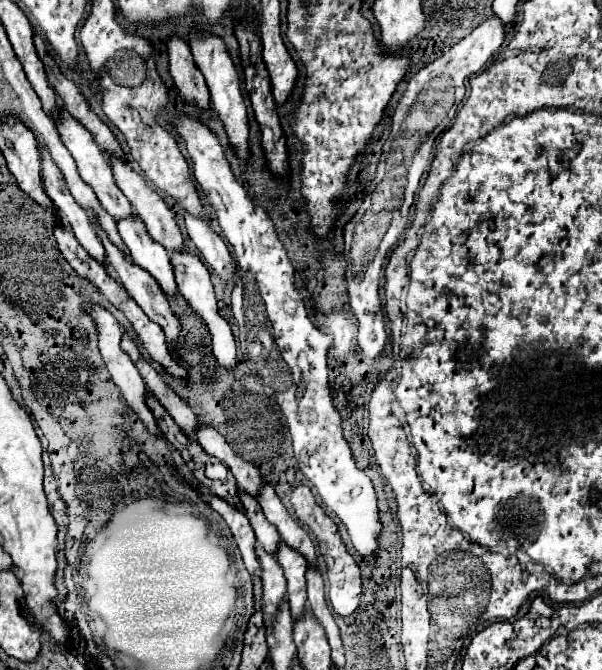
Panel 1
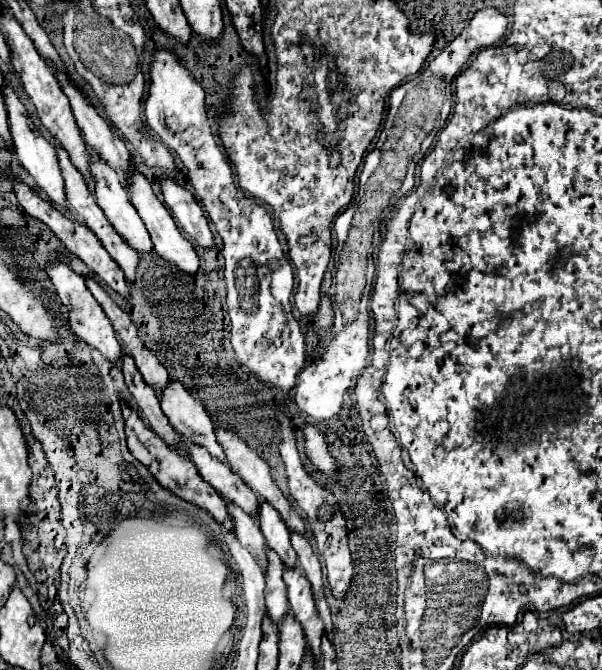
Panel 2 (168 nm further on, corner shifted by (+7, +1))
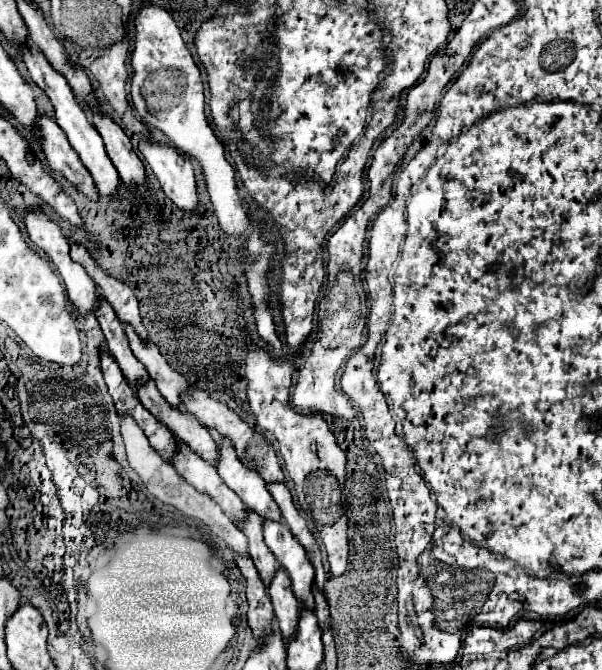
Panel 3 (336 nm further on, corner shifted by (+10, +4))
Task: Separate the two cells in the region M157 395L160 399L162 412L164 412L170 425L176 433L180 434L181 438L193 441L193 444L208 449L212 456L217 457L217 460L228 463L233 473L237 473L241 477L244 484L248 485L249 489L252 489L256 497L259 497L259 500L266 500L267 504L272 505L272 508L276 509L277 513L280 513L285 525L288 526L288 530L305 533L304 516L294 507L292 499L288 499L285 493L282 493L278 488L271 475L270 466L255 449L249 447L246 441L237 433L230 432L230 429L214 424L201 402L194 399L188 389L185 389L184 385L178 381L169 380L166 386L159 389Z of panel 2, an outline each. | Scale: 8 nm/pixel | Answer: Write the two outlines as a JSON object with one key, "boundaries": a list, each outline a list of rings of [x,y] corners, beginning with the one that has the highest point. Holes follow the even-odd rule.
{"boundaries":[[[[169,380],[166,386],[159,389],[157,395],[162,412],[181,438],[208,449],[212,456],[217,457],[217,460],[226,460],[224,450],[216,440],[216,424],[211,421],[201,402],[194,399],[184,385],[178,381]]],[[[215,426],[216,440],[222,446],[224,450],[224,456],[226,456],[225,462],[228,466],[232,468],[233,473],[237,473],[244,484],[248,485],[249,489],[259,497],[259,500],[266,500],[267,504],[272,505],[273,509],[276,509],[277,513],[280,513],[284,523],[288,526],[288,530],[298,533],[305,533],[305,520],[304,516],[301,515],[300,511],[294,507],[292,499],[288,499],[285,493],[278,488],[273,477],[271,475],[270,466],[264,460],[262,456],[259,455],[255,449],[249,447],[249,445],[238,436],[237,433],[230,432],[230,429],[225,427]]]]}

